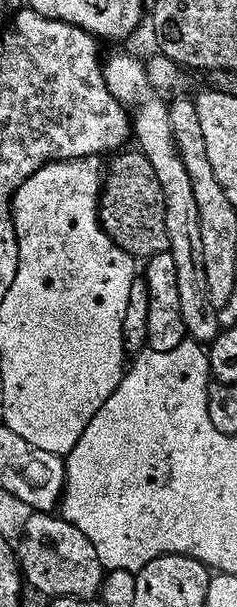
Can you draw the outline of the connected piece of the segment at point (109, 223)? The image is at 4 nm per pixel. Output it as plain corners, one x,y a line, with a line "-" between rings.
139,150
118,152
111,159
112,165
107,165
104,186
100,190
100,225
106,230
106,234
110,234
110,238
133,258
149,258
169,251
166,202
154,166

